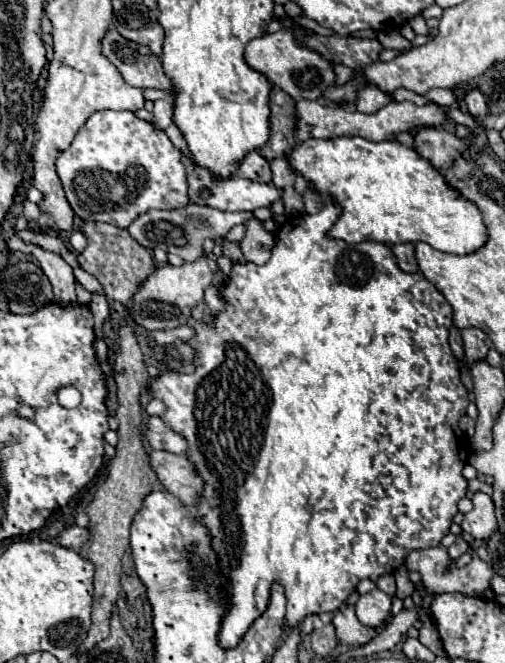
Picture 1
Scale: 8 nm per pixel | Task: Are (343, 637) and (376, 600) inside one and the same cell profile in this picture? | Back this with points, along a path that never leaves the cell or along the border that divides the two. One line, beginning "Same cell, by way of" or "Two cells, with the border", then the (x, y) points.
Two cells, with the border (355, 606), (355, 615), (357, 616), (357, 619), (359, 619), (359, 621), (363, 623), (363, 625), (373, 627), (378, 630)

